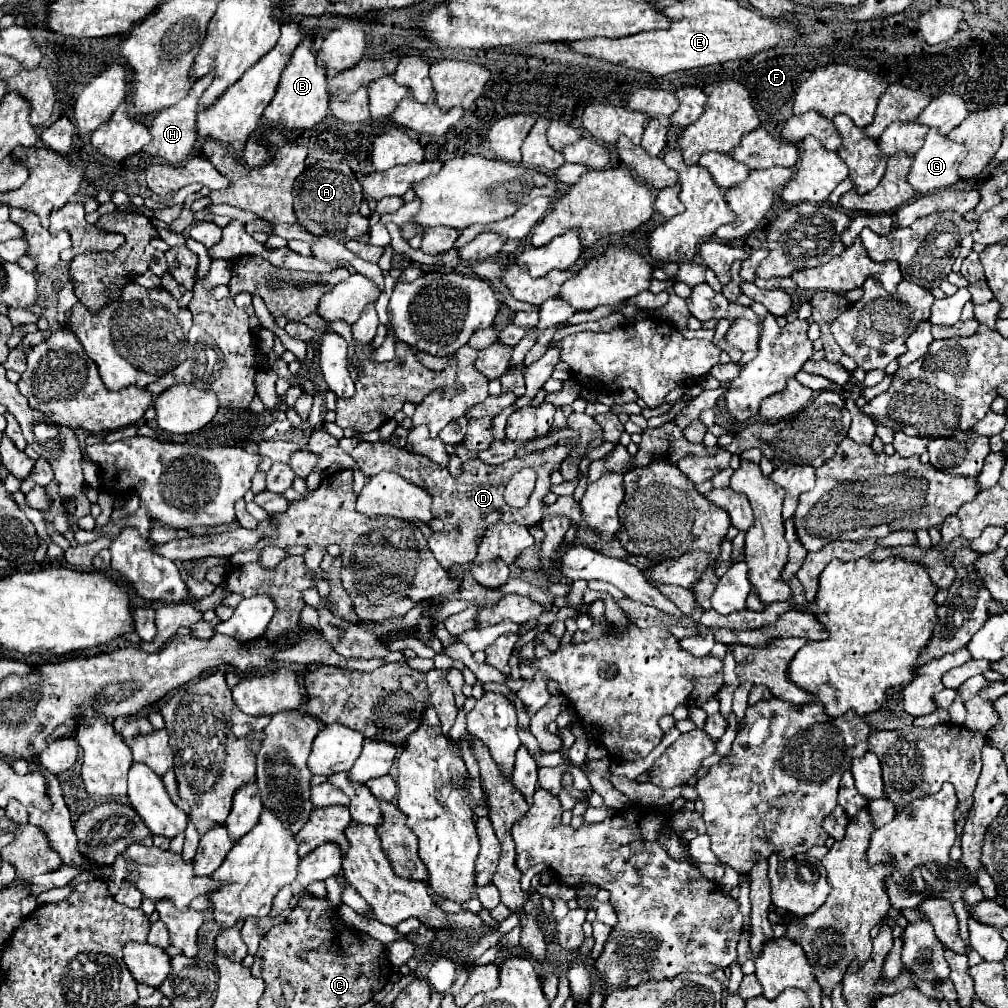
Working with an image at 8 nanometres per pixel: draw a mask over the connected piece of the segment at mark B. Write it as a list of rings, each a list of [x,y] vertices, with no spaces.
[[[306,36],[292,52],[292,56],[282,72],[280,86],[278,86],[272,102],[264,110],[264,118],[266,118],[266,120],[262,118],[264,126],[276,126],[276,128],[284,128],[284,130],[312,128],[326,116],[328,104],[330,104],[330,94],[326,92],[328,78],[326,78],[326,70],[322,66],[318,66],[318,62],[316,62],[316,50],[312,48],[312,44],[314,44],[314,38]]]

